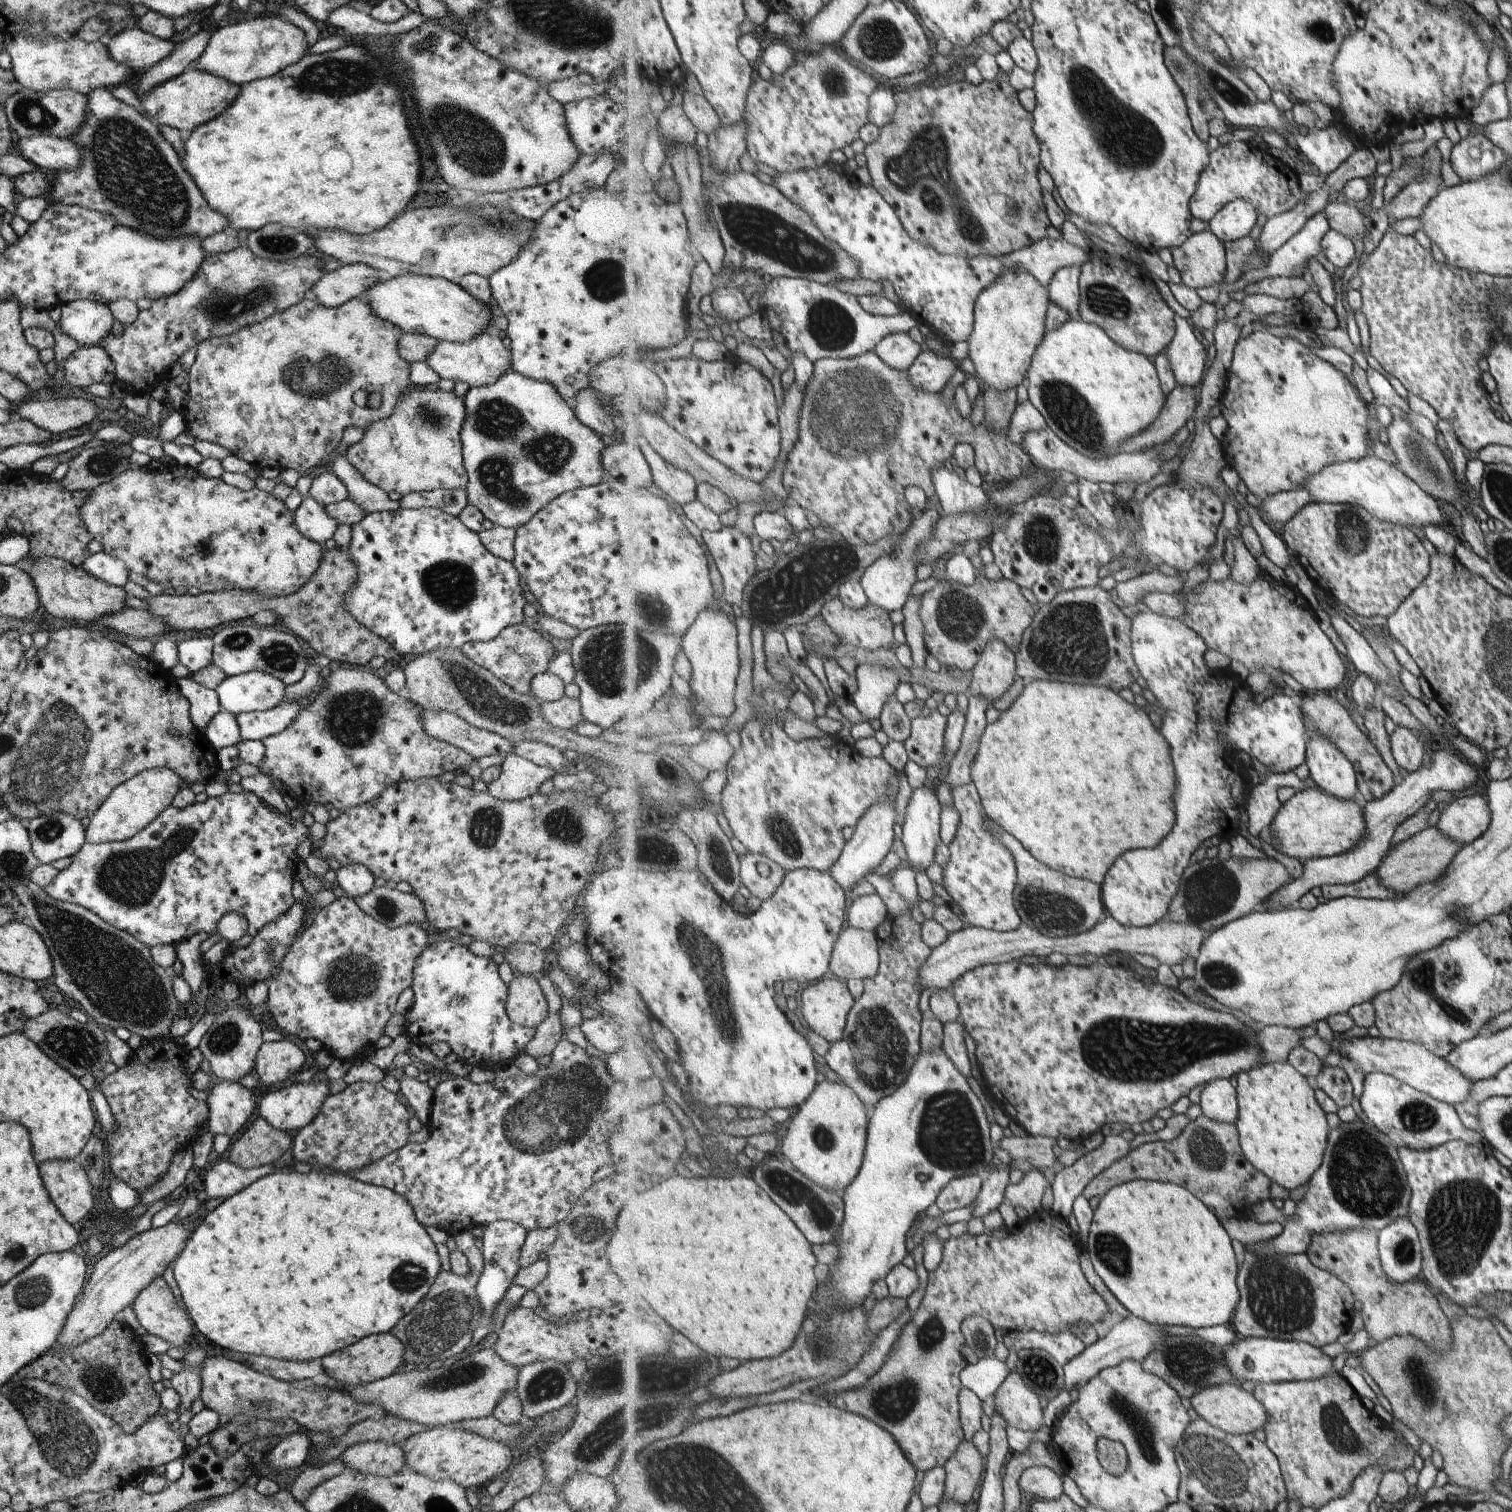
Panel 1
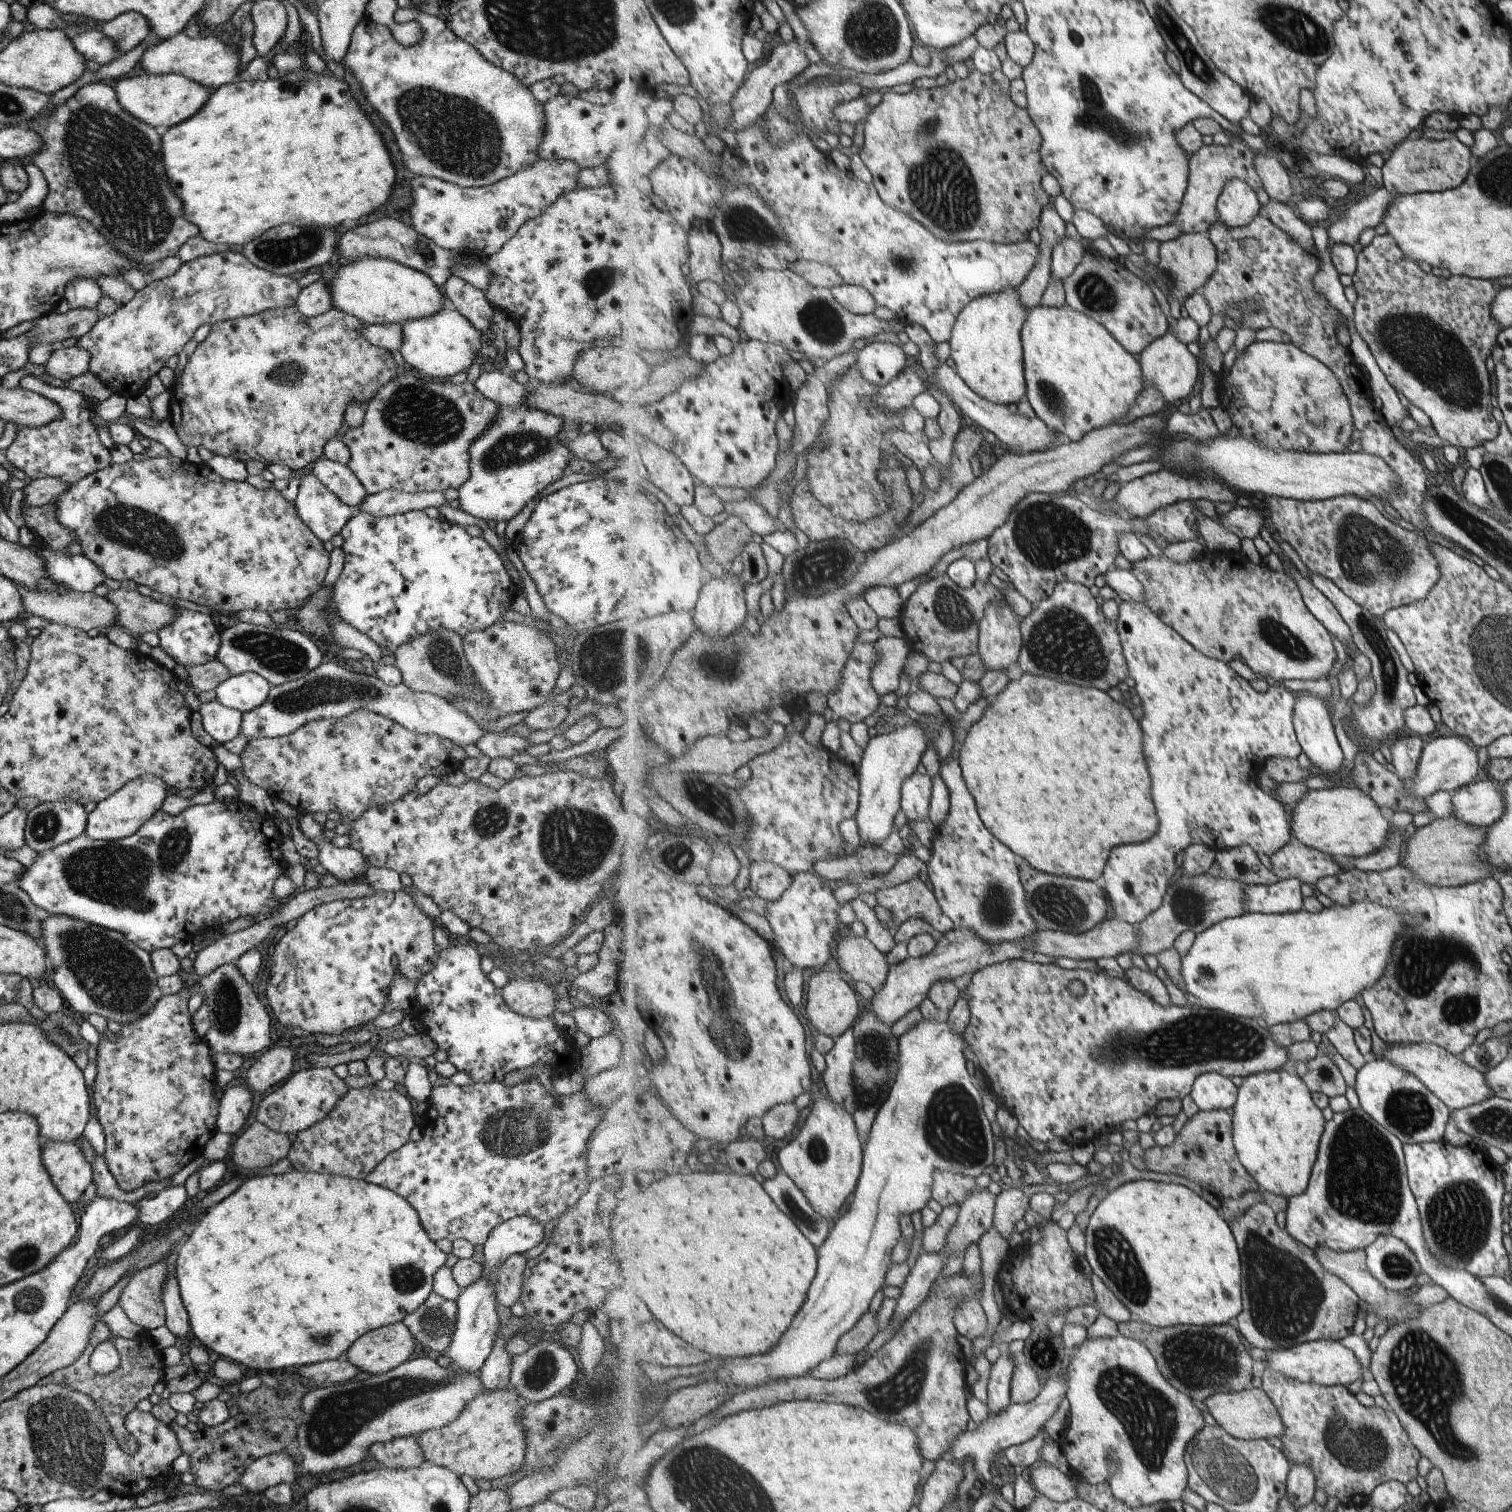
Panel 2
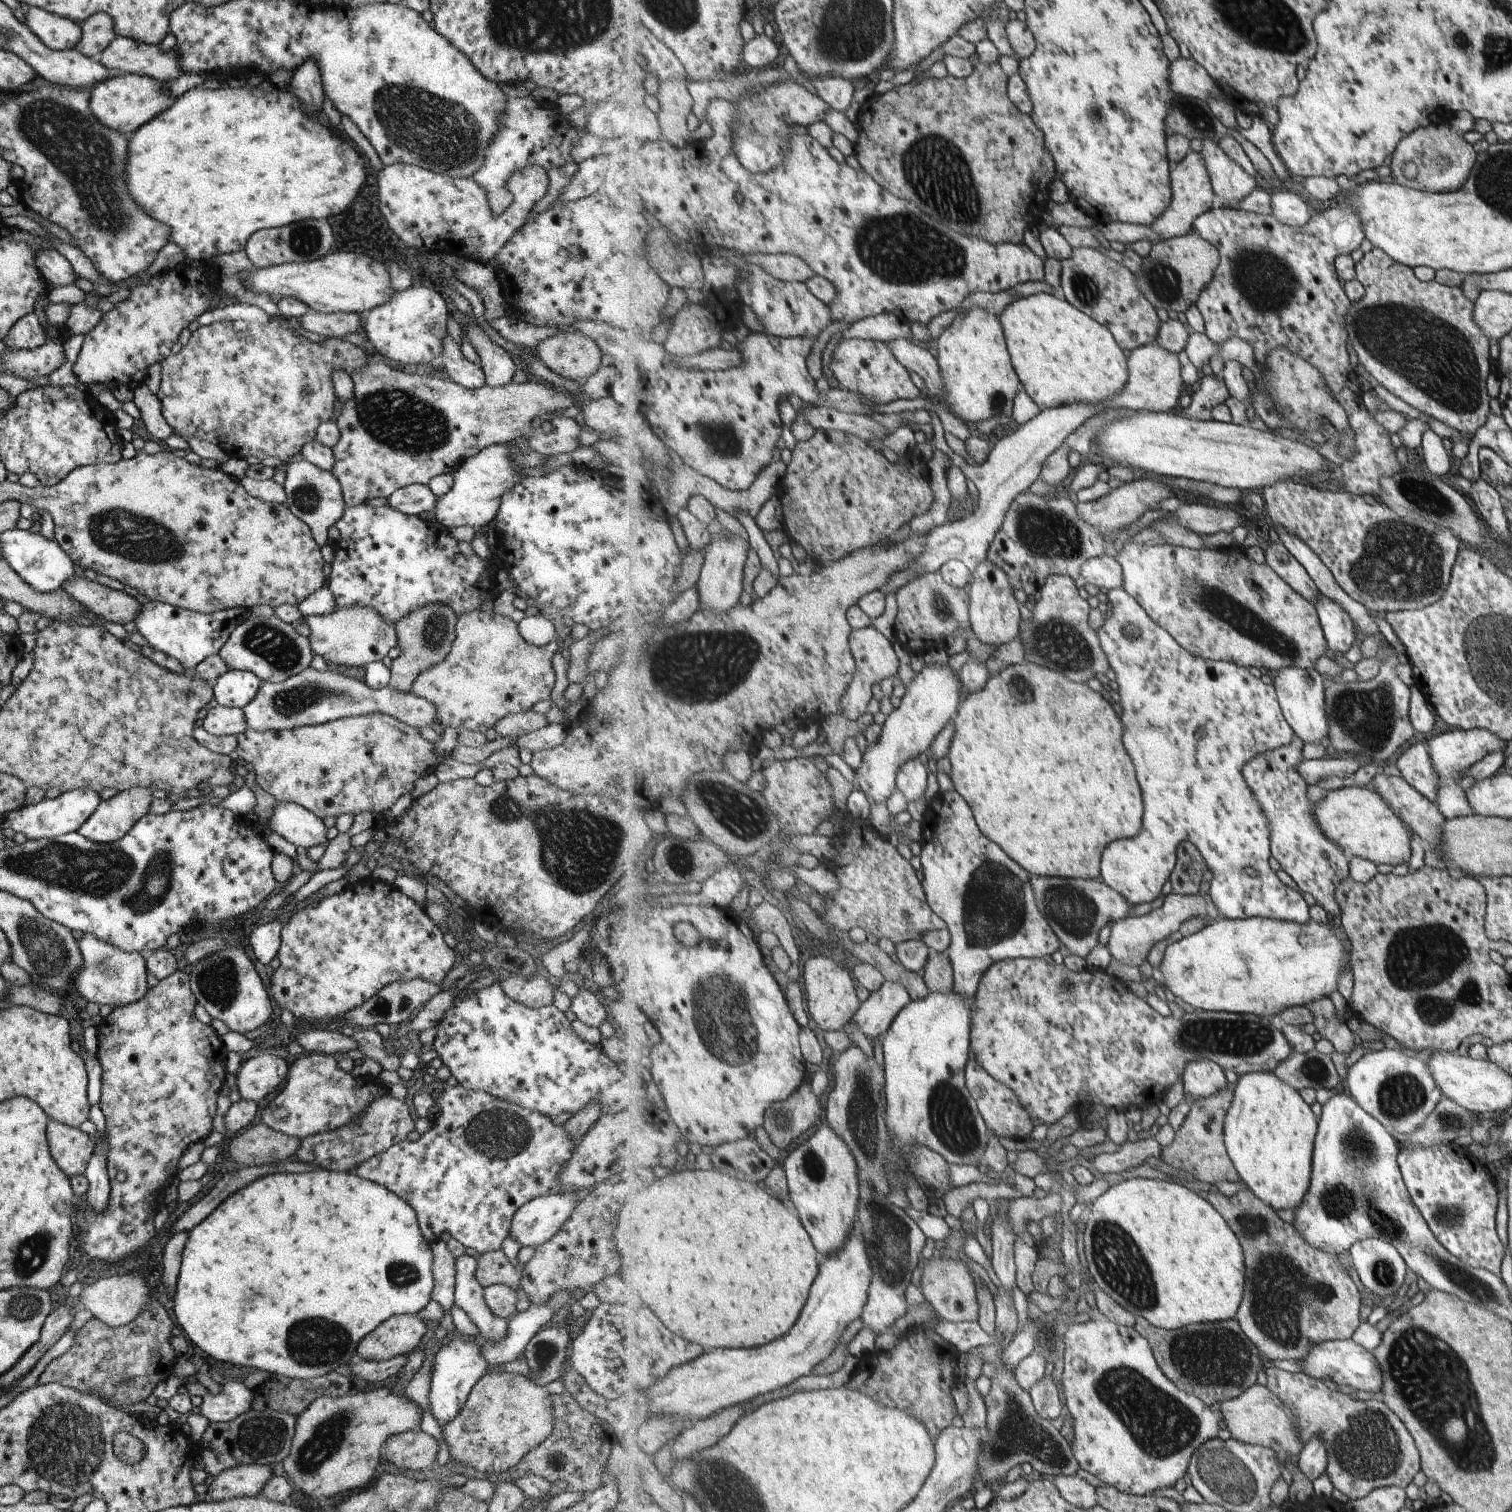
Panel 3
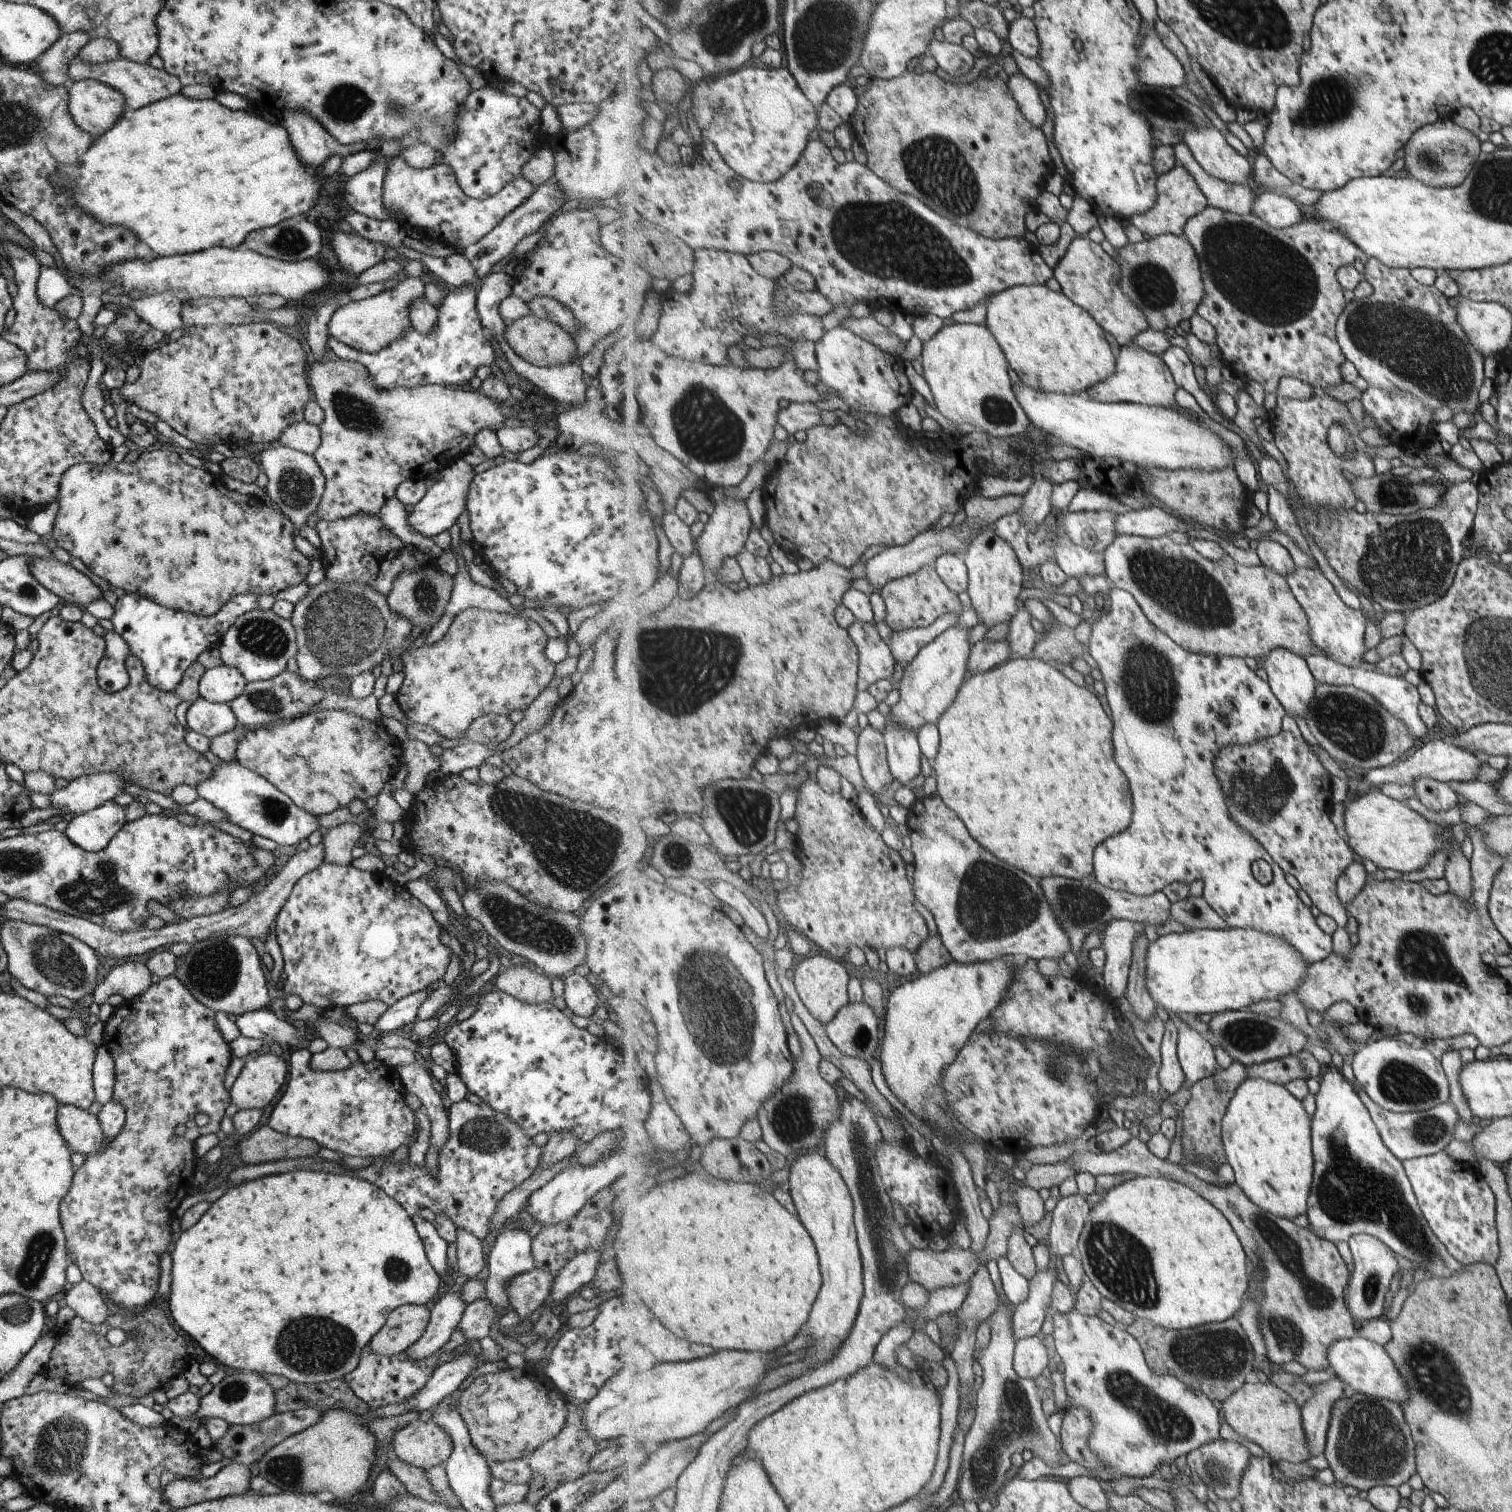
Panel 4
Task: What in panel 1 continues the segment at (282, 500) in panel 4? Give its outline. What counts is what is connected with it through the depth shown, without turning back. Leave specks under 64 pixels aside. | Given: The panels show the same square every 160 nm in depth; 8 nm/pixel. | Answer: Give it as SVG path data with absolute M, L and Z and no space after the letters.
M309 495L302 498L301 503L292 514L295 528L310 541L323 544L332 538L336 522L325 514L324 505L316 503Z

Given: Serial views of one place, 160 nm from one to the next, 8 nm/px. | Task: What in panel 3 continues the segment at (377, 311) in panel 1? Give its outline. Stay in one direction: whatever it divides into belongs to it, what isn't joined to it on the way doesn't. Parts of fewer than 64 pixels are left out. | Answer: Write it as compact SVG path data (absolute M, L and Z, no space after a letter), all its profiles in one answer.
M335 252L316 261L283 263L258 269L255 273L240 270L238 279L245 290L269 294L273 298L277 296L296 298L316 313L359 315L388 303L396 293L392 287L389 268L377 259L355 252Z

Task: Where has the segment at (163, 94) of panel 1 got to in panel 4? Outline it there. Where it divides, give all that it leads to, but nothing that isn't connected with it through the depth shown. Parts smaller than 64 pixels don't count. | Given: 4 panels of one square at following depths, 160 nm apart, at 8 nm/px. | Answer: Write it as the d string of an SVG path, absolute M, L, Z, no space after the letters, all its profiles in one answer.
M91 79L68 82L66 88L72 121L93 137L105 134L127 109L123 95L102 82Z

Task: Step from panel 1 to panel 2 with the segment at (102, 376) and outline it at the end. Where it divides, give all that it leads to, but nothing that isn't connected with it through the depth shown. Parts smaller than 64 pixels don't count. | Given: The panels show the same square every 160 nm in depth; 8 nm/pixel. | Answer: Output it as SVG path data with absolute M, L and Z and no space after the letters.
M77 345L68 348L59 348L51 353L44 365L53 378L59 378L65 383L83 373L89 373L88 362L90 354Z

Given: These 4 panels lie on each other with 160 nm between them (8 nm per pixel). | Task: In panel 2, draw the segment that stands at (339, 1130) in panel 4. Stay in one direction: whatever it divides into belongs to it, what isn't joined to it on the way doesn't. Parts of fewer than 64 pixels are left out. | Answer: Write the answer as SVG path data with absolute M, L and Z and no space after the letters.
M308 1067L299 1070L292 1076L289 1075L284 1084L260 1100L255 1112L255 1121L292 1137L295 1133L300 1133L325 1118L327 1112L332 1110L347 1089L349 1088L330 1068Z

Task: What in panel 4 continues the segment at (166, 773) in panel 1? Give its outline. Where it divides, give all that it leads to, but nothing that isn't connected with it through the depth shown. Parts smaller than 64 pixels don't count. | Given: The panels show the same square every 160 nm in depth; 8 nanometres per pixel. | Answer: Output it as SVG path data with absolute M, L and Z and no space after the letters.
M113 799L97 808L72 817L64 830L65 836L84 851L98 851L125 824L125 811Z

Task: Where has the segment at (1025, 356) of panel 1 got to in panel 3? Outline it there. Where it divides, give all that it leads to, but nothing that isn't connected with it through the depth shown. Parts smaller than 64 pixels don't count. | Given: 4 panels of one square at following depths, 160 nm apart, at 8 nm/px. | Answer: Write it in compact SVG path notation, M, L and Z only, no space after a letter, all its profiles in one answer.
M979 307L968 313L956 316L955 320L937 339L938 361L942 375L946 380L946 394L941 399L951 410L966 420L970 425L993 418L993 416L1009 416L1013 419L1014 402L1022 390L1023 382L1014 365L1012 354L1008 349L1008 340L1000 315L994 315Z

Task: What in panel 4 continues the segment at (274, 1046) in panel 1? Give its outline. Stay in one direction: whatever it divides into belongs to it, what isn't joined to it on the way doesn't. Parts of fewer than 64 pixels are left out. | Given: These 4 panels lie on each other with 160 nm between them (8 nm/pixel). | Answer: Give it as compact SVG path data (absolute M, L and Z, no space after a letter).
M259 1051L254 1057L244 1060L239 1074L227 1090L230 1102L239 1109L261 1111L283 1086L285 1074L287 1066L279 1056Z

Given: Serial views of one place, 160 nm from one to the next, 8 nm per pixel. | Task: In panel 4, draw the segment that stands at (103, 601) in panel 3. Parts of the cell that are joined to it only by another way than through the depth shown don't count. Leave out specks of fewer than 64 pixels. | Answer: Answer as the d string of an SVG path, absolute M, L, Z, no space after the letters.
M32 556L30 571L37 582L60 598L62 604L73 604L82 609L89 602L102 598L102 590L69 563Z

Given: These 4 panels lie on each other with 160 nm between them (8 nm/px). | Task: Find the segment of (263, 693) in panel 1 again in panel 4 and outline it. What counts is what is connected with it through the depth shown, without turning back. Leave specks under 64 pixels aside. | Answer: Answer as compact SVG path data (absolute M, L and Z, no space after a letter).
M219 665L204 670L197 688L199 697L212 703L228 703L237 698L246 685L238 668Z

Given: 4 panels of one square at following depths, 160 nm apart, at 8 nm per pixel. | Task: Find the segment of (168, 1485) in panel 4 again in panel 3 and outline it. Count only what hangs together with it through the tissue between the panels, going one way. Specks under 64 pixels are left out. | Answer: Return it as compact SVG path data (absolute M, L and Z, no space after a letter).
M260 1464L237 1465L225 1469L207 1480L206 1494L213 1501L232 1498L256 1497L264 1484L273 1476L271 1466Z

